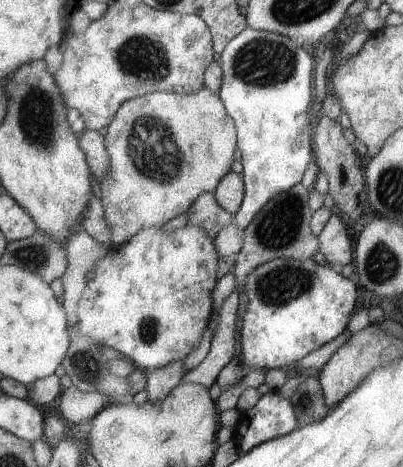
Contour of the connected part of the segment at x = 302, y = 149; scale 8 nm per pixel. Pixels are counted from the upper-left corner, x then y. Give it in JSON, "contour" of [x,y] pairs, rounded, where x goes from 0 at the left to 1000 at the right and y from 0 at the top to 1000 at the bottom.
{"contour":[[[613,56],[546,109],[546,133],[553,173],[538,201],[556,216],[568,246],[591,257],[591,321],[600,332],[598,375],[608,388],[608,424],[596,450],[578,460],[578,478],[596,497],[605,497],[677,420],[717,409],[749,385],[774,338],[774,270],[764,257],[774,214],[774,124],[754,103],[734,99],[720,79]]]}

